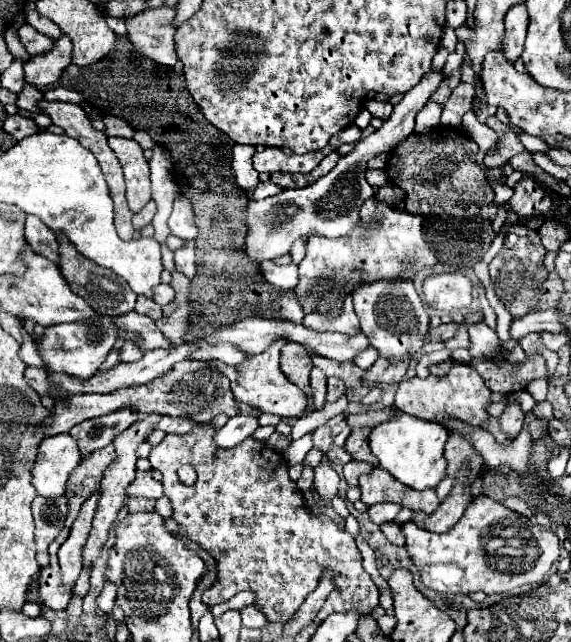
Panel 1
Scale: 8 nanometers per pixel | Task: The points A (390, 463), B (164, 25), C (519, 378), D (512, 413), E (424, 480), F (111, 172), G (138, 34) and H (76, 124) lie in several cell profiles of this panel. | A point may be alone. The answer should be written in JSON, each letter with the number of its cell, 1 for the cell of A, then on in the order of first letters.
{"A":1,"B":2,"C":3,"D":4,"E":1,"F":5,"G":2,"H":5}

